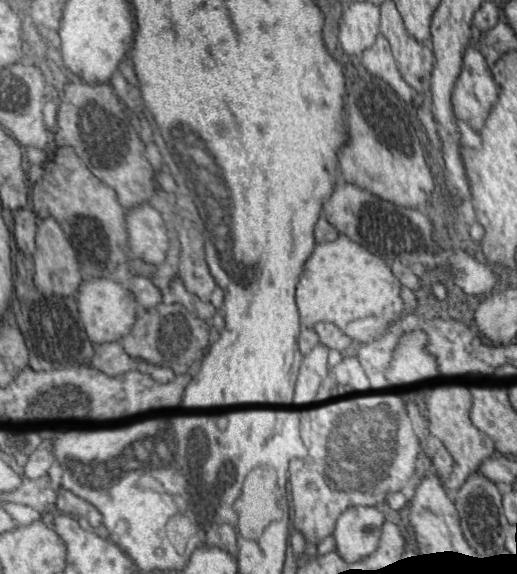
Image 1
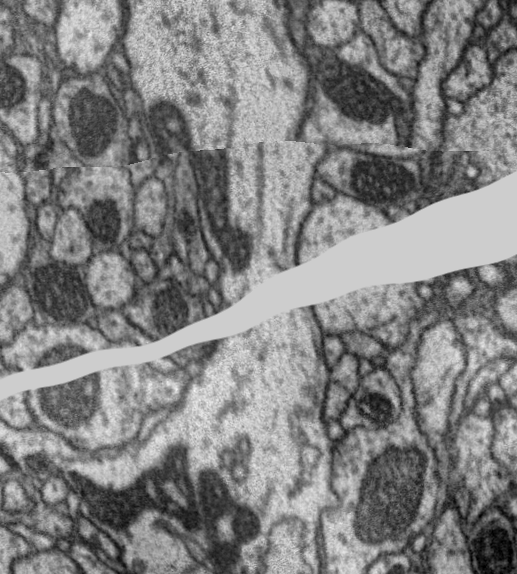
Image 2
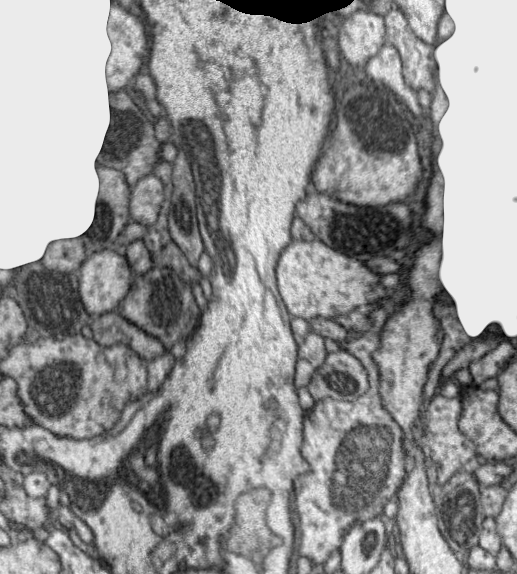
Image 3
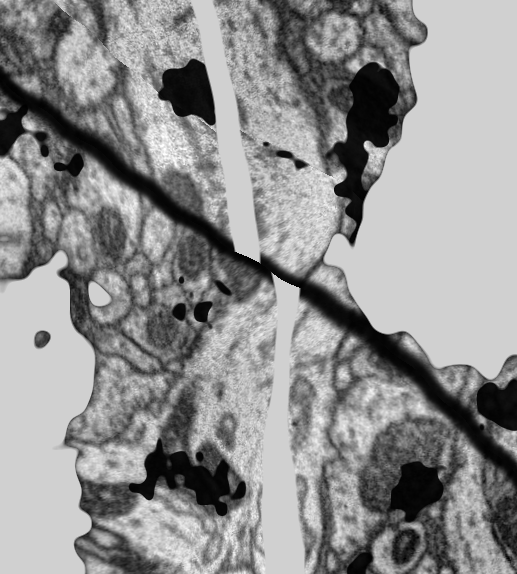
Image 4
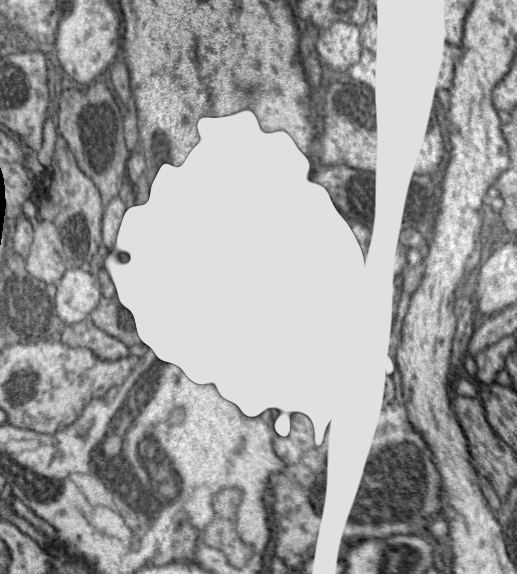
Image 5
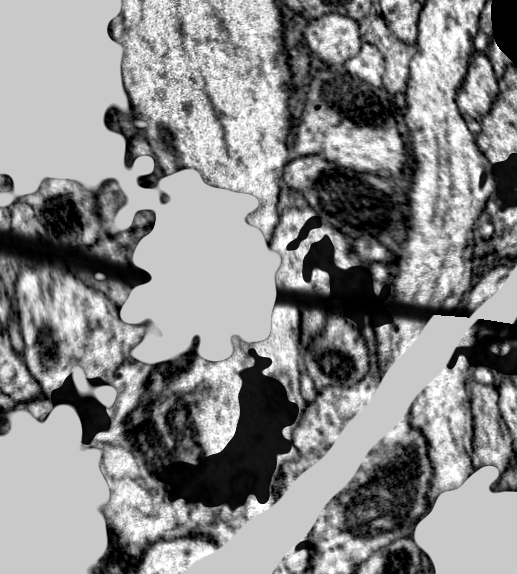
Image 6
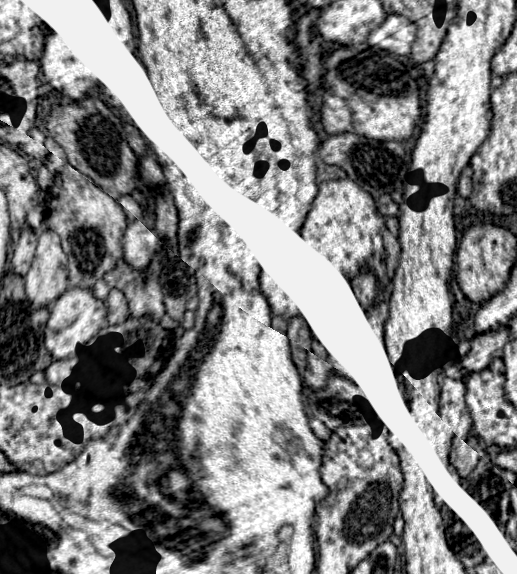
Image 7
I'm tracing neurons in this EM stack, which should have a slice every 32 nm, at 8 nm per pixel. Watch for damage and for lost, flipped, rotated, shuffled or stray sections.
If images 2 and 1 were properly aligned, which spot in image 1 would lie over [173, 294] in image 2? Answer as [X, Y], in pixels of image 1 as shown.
[178, 318]

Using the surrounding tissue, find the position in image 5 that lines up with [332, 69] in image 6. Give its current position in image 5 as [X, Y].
[339, 78]

